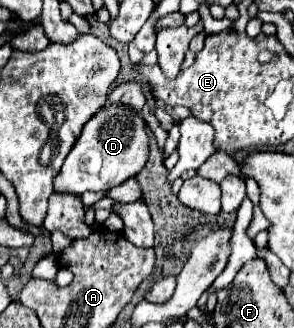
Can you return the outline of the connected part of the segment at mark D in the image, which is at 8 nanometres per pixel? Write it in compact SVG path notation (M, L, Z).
M107 103L83 127L79 141L67 155L67 161L63 163L61 171L55 175L53 189L57 193L73 193L73 195L113 189L123 181L127 181L129 177L135 177L143 169L149 157L147 145L149 137L145 133L145 121L141 119L141 115L123 105Z

